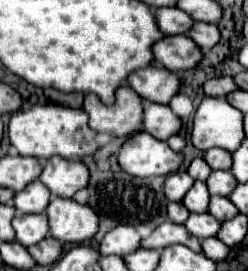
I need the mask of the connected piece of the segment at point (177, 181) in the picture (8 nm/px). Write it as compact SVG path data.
M175 172L165 178L165 196L171 202L181 202L185 194L191 190L195 180L187 172Z

